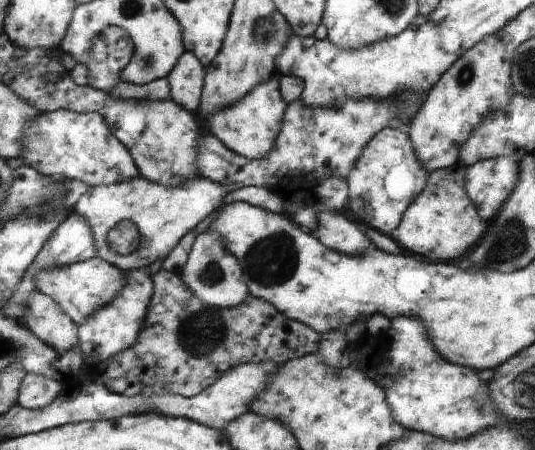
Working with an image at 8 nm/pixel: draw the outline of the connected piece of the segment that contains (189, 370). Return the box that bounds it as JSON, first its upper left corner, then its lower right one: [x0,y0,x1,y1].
[99,268,321,398]

